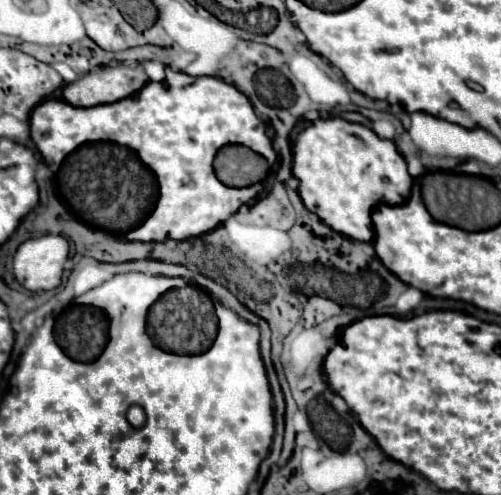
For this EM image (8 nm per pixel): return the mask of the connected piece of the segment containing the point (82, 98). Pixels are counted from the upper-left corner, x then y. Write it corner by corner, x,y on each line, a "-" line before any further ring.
103,67
83,75
79,81
63,87
63,99
75,107
95,107
115,103
137,93
149,81
145,69
137,67

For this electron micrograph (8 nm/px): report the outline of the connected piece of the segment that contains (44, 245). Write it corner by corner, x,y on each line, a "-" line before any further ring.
61,235
33,237
19,245
13,257
15,279
29,291
49,291
61,285
69,243

